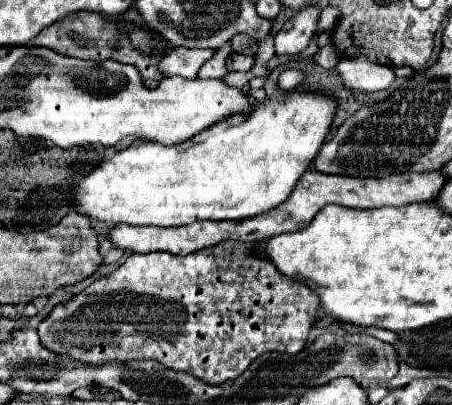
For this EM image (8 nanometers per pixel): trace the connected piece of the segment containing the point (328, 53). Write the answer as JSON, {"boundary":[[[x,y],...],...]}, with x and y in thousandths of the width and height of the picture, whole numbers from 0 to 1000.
{"boundary":[[[728,104],[723,114],[706,119],[706,123],[688,138],[688,148],[692,148],[697,158],[706,158],[710,168],[737,173],[737,168],[746,163],[746,153],[750,153],[750,133],[741,133],[741,114],[732,114],[732,104]]]}

